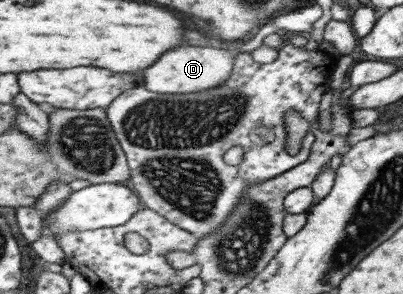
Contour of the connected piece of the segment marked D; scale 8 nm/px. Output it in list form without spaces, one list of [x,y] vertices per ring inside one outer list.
[[[192,45],[177,46],[162,55],[162,58],[140,72],[143,86],[146,90],[156,94],[188,94],[200,92],[207,88],[219,86],[228,80],[234,62],[236,50],[229,52],[227,49],[212,47],[199,47]]]

